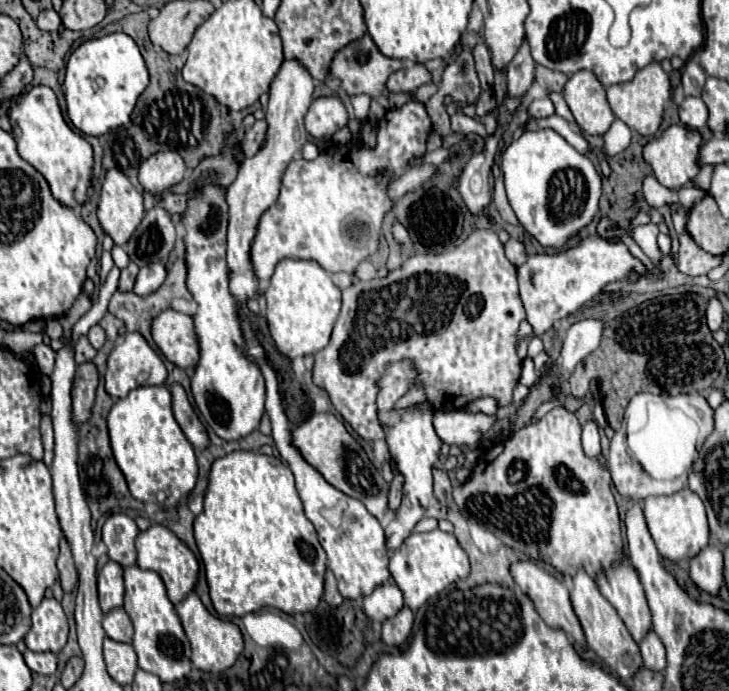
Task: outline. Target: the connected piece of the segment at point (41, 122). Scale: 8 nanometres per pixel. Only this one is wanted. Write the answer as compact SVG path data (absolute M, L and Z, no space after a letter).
M33 86L11 106L9 118L19 128L19 132L13 132L17 152L23 160L27 160L35 170L43 174L43 178L51 186L53 196L69 208L73 208L77 200L85 202L91 182L93 150L91 144L83 136L73 132L63 120L55 92L49 86Z

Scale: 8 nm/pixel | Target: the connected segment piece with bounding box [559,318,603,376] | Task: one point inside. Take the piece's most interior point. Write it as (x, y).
(583, 337)

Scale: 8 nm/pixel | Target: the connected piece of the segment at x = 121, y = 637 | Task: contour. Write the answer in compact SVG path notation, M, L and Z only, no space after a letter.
M123 608L111 610L111 612L103 618L103 630L105 630L105 634L107 634L111 640L131 644L133 626L131 626L131 620L129 620L129 616L125 614Z

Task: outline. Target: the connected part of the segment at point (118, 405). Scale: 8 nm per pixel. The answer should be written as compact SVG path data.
M139 386L129 392L127 398L121 398L113 404L107 414L107 428L111 438L111 450L117 466L121 468L131 496L139 502L159 504L163 510L175 508L181 504L181 498L189 496L197 482L197 458L191 442L181 432L179 424L171 412L171 394L167 386Z

